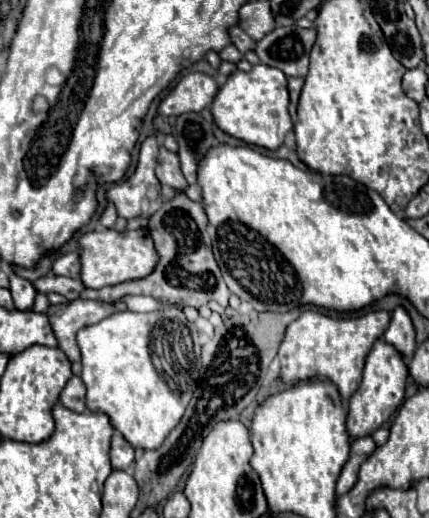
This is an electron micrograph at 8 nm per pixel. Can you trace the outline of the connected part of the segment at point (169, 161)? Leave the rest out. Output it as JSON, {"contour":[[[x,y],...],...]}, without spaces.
{"contour":[[[160,147],[156,177],[162,185],[170,185],[170,187],[176,187],[176,189],[182,189],[182,191],[186,189],[186,179],[182,177],[178,155],[170,153],[166,147]]]}

